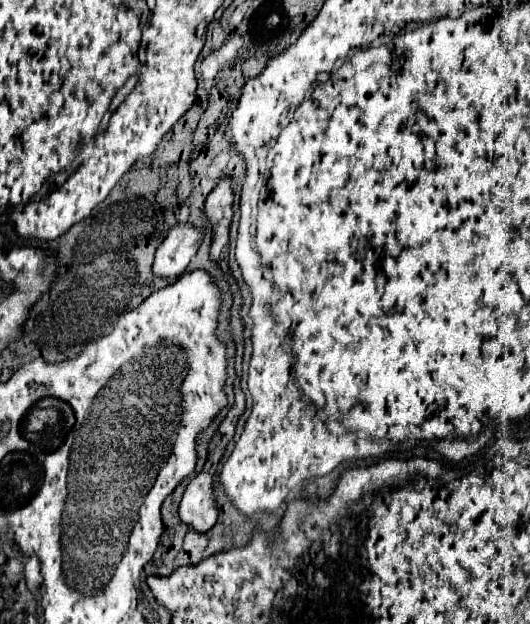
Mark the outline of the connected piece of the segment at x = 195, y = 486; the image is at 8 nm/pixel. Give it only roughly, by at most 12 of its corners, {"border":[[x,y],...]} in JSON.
{"border":[[218,434],[210,444],[208,470],[192,478],[180,502],[180,520],[198,532],[216,524],[212,480],[218,468]]}

